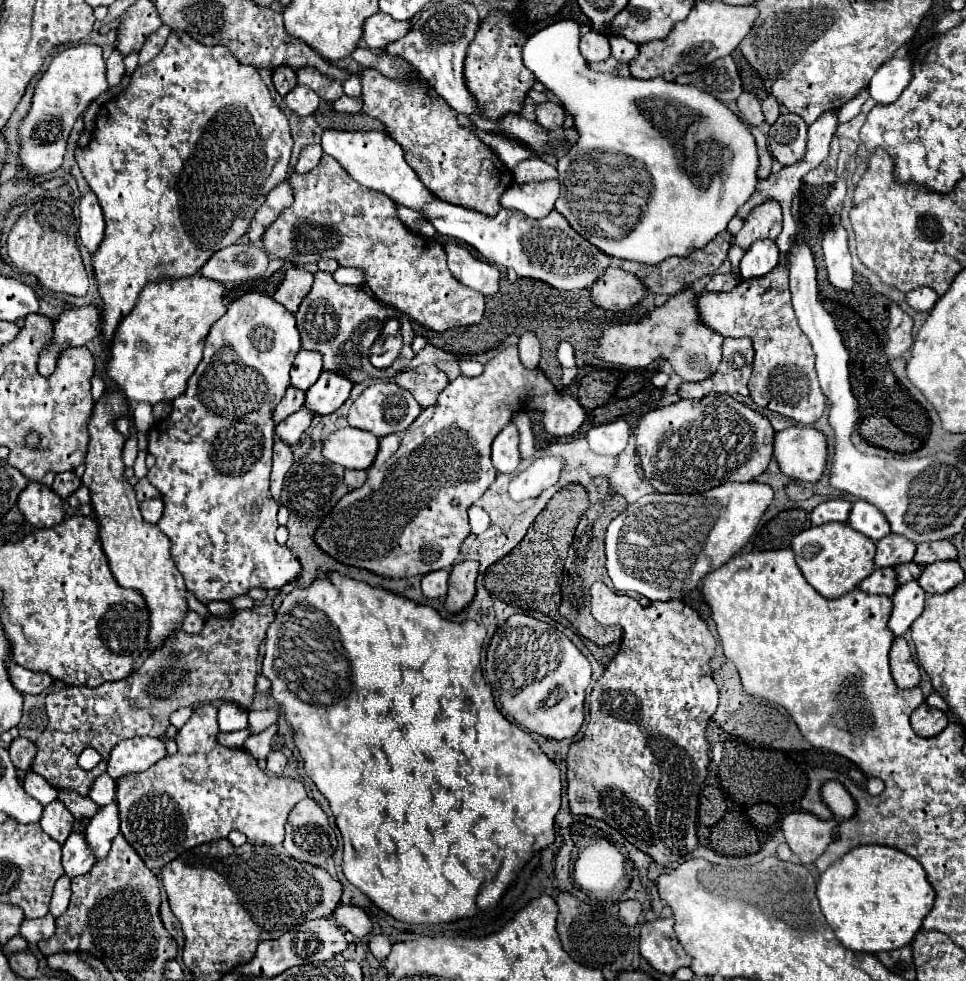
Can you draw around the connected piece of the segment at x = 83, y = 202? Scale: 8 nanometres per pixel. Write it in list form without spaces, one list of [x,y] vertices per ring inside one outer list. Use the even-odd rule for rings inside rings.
[[[90,191],[86,195],[82,195],[80,199],[80,241],[82,245],[90,251],[96,253],[96,249],[100,247],[102,239],[104,239],[104,215],[102,209],[98,205],[96,195]]]

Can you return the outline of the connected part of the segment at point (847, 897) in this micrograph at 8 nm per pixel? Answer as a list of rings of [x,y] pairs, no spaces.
[[[860,845],[850,849],[844,857],[834,861],[818,881],[816,889],[820,909],[832,927],[838,941],[852,951],[864,953],[880,953],[880,951],[894,951],[912,943],[914,935],[920,931],[924,917],[930,913],[934,903],[934,889],[928,883],[924,867],[912,859],[910,855],[884,845]]]

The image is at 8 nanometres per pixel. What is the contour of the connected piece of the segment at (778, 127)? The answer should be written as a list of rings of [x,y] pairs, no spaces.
[[[794,113],[780,115],[768,133],[772,157],[782,165],[794,165],[806,153],[806,137],[808,125],[802,117]]]

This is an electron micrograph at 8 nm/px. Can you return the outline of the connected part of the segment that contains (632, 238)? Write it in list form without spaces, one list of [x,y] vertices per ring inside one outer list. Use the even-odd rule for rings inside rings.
[[[558,21],[534,33],[522,51],[524,65],[548,91],[558,95],[566,113],[574,115],[580,131],[578,143],[556,165],[562,185],[556,209],[582,237],[610,257],[646,265],[658,265],[674,255],[688,257],[722,233],[736,211],[752,197],[760,167],[754,135],[722,101],[694,85],[670,83],[660,77],[612,77],[590,71],[578,51],[578,41],[580,25],[576,21]],[[700,159],[706,161],[706,175],[710,175],[706,185],[702,185],[700,173],[692,169]]]

